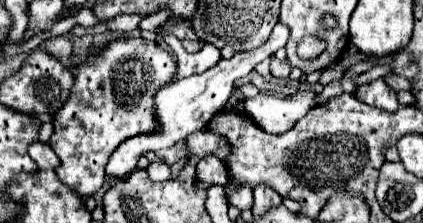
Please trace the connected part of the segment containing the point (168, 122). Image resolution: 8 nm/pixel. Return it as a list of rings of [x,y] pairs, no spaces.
[[[276,23],[276,27],[272,29],[270,39],[262,47],[252,49],[252,51],[244,51],[244,53],[236,53],[230,59],[220,59],[218,65],[210,67],[208,71],[192,75],[192,77],[186,77],[186,79],[176,81],[176,83],[168,83],[164,89],[160,89],[156,93],[156,97],[154,97],[154,115],[156,115],[158,131],[142,133],[138,137],[126,139],[112,153],[112,157],[110,157],[108,165],[106,165],[106,173],[114,175],[114,177],[124,177],[124,175],[128,175],[128,173],[132,173],[136,169],[138,157],[146,155],[148,151],[160,151],[160,149],[172,147],[174,143],[184,141],[184,137],[188,137],[190,133],[204,129],[206,123],[212,119],[212,115],[222,111],[224,105],[228,103],[230,93],[232,93],[232,83],[236,79],[248,75],[262,59],[274,55],[280,47],[284,47],[286,41],[288,41],[288,35],[290,35],[288,27],[284,23]]]

